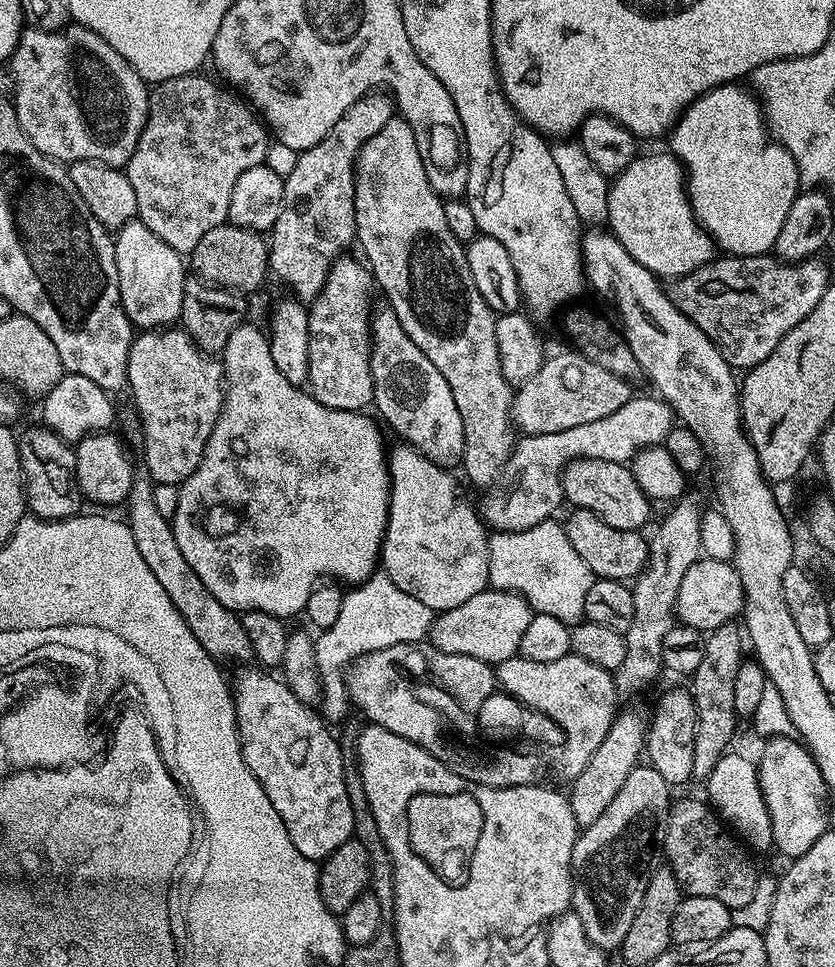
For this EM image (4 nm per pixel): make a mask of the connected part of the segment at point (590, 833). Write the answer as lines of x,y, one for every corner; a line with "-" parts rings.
651,766
633,768
614,802
589,828
576,837
572,855
572,907
582,918
586,936
594,946
619,949
634,923
634,914
642,906
642,894
652,872
661,863
664,831
668,829
668,811
674,803
670,786

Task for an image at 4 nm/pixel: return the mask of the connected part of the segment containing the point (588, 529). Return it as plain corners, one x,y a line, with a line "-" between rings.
578,508
569,513
568,520
563,521
564,533
570,538
574,550
582,554
582,562
590,566
593,577
632,582
647,567
648,540
642,536
643,533
638,530
618,530
602,522
602,518
585,508

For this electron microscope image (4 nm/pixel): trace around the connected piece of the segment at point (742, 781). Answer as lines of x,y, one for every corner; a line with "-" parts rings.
736,750
725,752
722,758
718,758
718,766
714,766
714,770
708,776
706,787
708,787
707,799
711,807
749,849
757,848
758,851
764,852
768,847
769,849
773,847
770,810
766,808
760,774
753,761
751,764
746,757
739,756

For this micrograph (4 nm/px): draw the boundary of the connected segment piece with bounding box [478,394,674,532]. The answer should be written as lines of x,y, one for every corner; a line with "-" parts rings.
633,395
614,414
606,414
606,418
597,418
594,422
582,422
582,426
573,426
571,430
558,430
558,434
538,434
537,436
521,435
516,448
508,460
508,468
520,468
520,476
512,480
509,488
496,486
491,489
481,500
478,500
480,519
489,529
496,532
517,532
530,530
530,526
538,526
538,522
553,519
564,499
564,470
573,460
605,460
627,465
644,448
654,448
663,445
674,427
674,413
669,404
652,396

